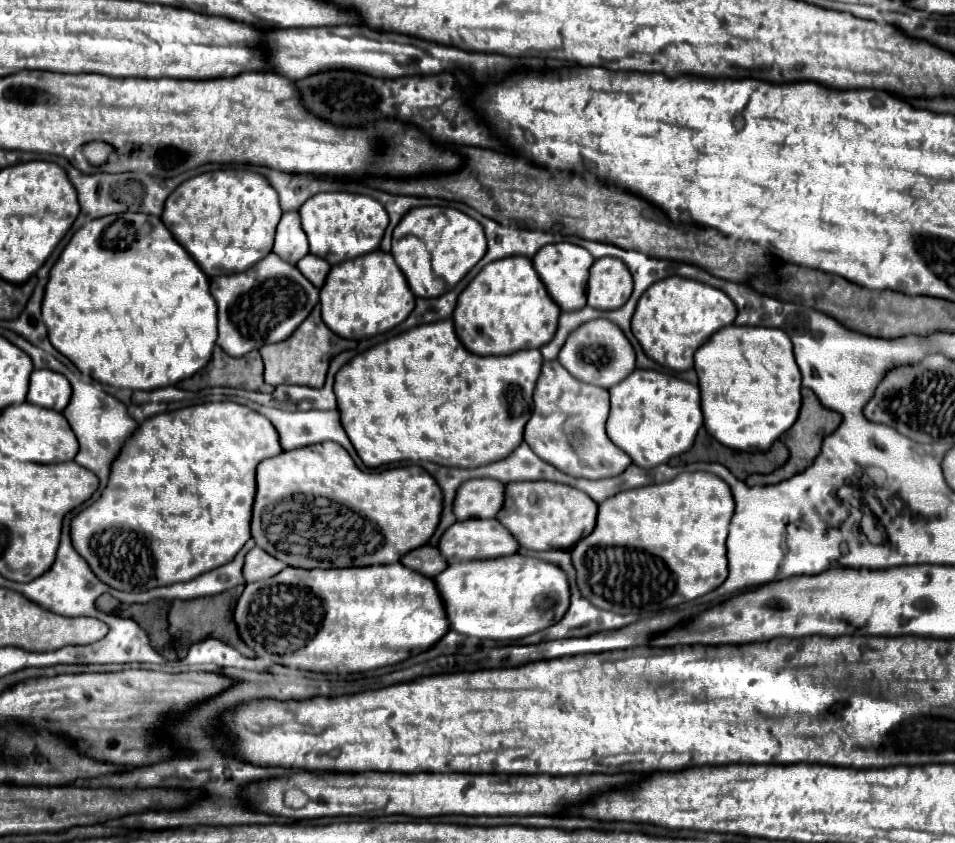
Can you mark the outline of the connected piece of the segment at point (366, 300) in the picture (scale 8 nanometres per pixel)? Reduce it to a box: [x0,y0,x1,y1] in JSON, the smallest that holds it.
[320,250,416,340]

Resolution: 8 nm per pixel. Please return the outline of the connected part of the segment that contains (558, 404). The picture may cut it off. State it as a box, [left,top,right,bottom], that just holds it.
[524,360,630,480]

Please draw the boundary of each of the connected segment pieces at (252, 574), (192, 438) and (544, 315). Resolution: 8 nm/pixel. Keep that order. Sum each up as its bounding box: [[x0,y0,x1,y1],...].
[[244,546,286,582],[72,402,280,592],[454,256,560,354]]

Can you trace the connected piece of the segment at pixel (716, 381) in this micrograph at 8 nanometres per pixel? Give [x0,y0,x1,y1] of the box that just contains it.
[694,326,800,452]

